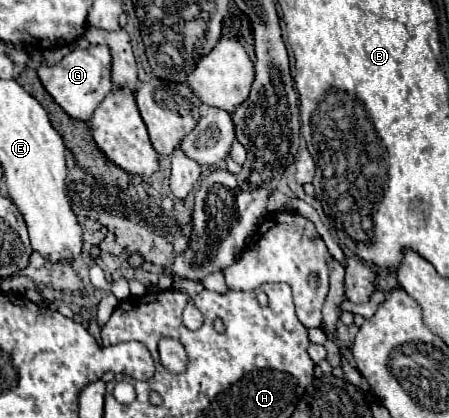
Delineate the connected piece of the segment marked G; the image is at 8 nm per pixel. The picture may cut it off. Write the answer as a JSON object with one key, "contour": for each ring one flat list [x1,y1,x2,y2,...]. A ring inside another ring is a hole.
{"contour":[[89,46,87,50,71,50,61,62,55,66,41,64,39,80,45,90,53,96,53,100,75,120,89,122,95,108,103,102,103,98,113,90,111,82,111,52,107,46]]}

